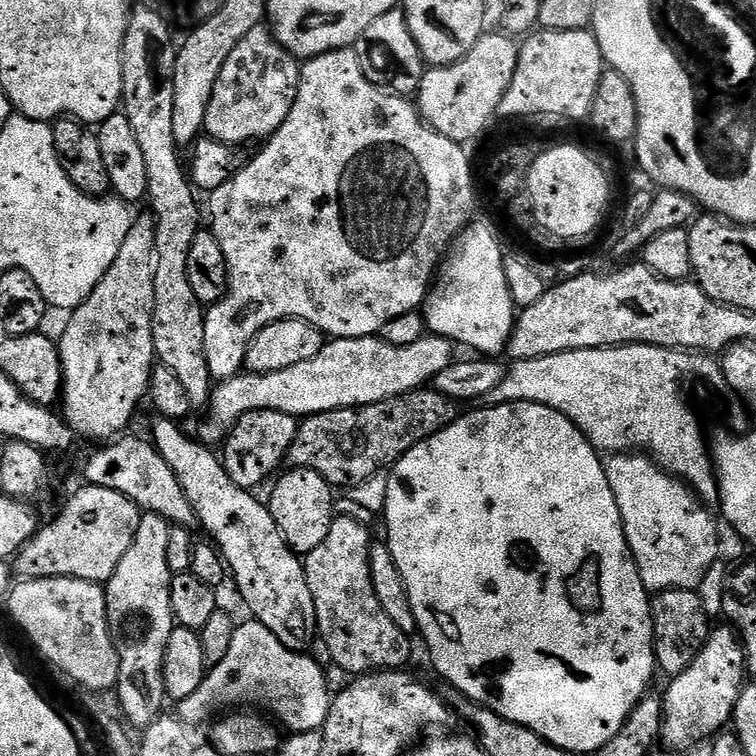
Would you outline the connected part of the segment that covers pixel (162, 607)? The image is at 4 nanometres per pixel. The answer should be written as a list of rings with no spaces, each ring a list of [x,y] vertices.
[[[144,512],[134,534],[134,542],[130,542],[130,550],[122,554],[122,562],[118,562],[118,570],[114,570],[108,579],[104,593],[108,629],[120,659],[114,691],[120,700],[125,721],[136,730],[150,727],[165,711],[164,659],[172,629],[177,627],[170,606],[173,574],[170,566],[166,566],[169,542],[168,520],[153,512]]]

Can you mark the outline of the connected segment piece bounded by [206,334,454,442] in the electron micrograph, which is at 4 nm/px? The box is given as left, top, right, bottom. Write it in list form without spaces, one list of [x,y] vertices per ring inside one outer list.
[[[426,334],[411,346],[390,346],[379,335],[366,338],[335,338],[329,339],[324,349],[310,362],[298,362],[298,366],[290,366],[286,370],[278,370],[274,374],[258,374],[245,371],[239,376],[217,383],[212,390],[212,399],[208,402],[208,436],[217,442],[223,441],[231,432],[232,427],[247,414],[247,412],[262,412],[269,408],[287,416],[307,418],[316,416],[319,412],[333,412],[339,408],[361,408],[367,404],[377,404],[418,388],[431,385],[446,366],[454,362],[452,356],[453,341],[444,336]]]

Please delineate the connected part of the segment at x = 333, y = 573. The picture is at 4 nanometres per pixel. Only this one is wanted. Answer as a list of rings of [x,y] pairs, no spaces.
[[[337,515],[330,526],[330,534],[310,554],[303,557],[306,582],[310,586],[310,594],[314,598],[316,611],[316,631],[319,639],[328,647],[328,656],[344,672],[352,674],[371,674],[400,670],[412,656],[412,644],[409,633],[398,630],[394,621],[382,610],[382,602],[378,602],[378,594],[374,594],[374,582],[370,578],[370,550],[374,537],[360,520],[352,516]]]

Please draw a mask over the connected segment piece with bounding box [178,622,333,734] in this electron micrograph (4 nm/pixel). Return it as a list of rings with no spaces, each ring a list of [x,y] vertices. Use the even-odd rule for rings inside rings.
[[[255,622],[241,623],[226,658],[209,667],[202,686],[198,686],[190,698],[179,701],[178,715],[185,724],[195,726],[203,720],[219,717],[220,708],[236,710],[241,706],[255,706],[275,717],[285,729],[288,727],[289,733],[319,732],[328,717],[333,693],[328,692],[328,680],[319,662],[310,657],[282,646],[266,626]]]

